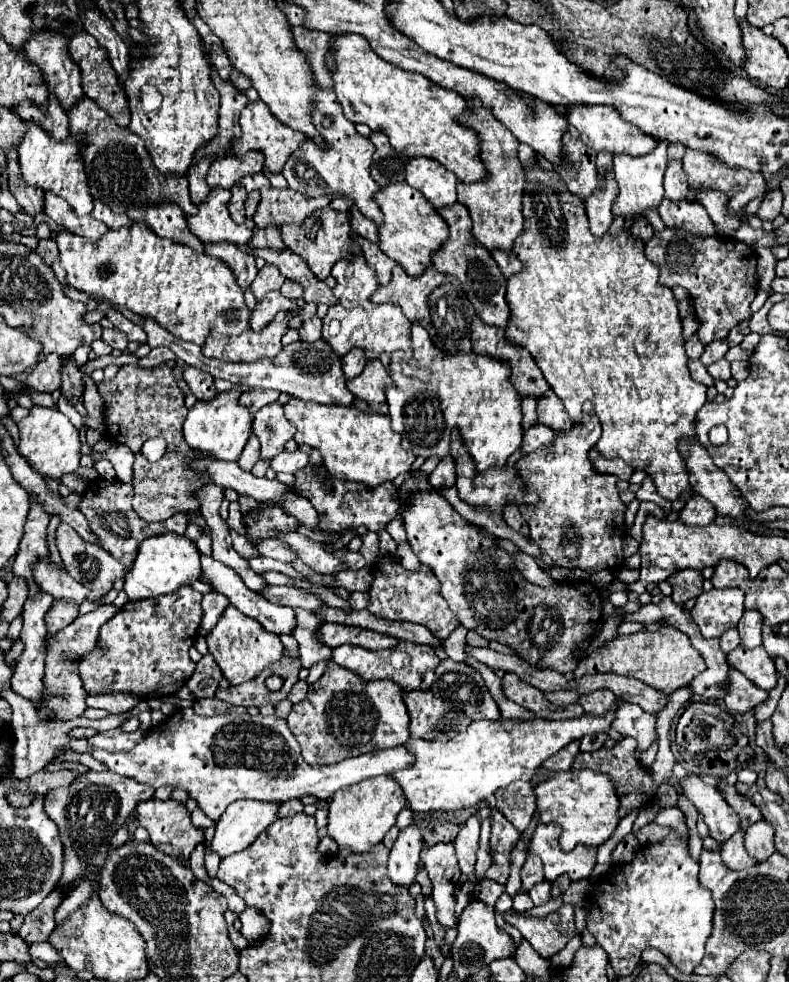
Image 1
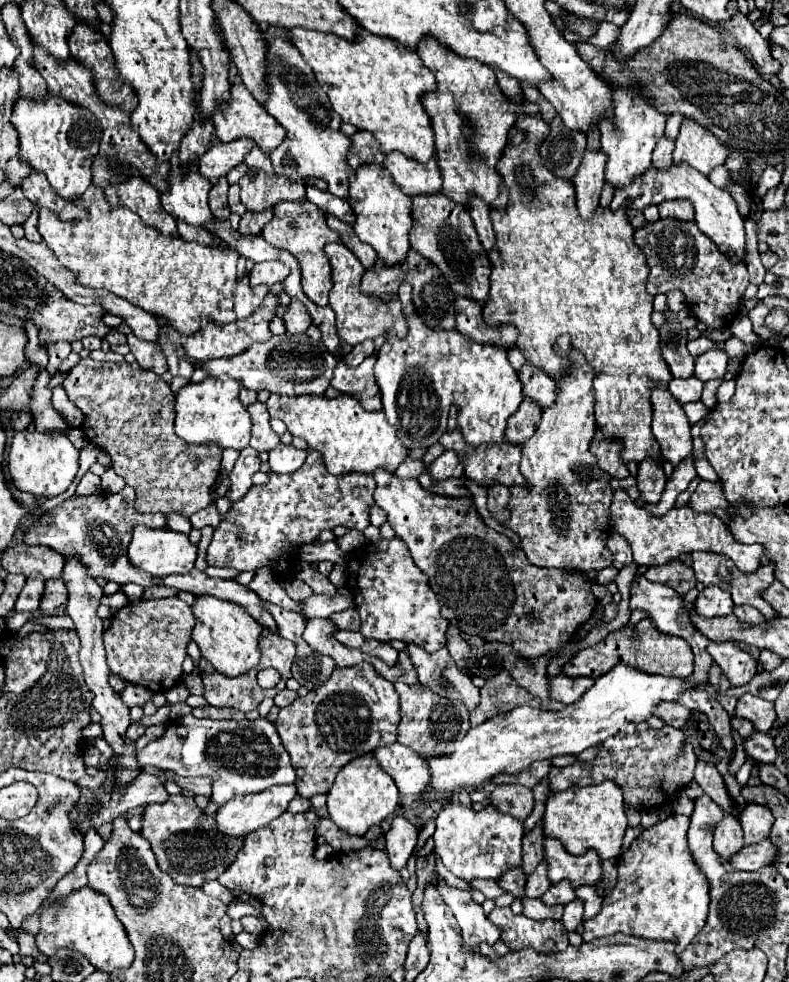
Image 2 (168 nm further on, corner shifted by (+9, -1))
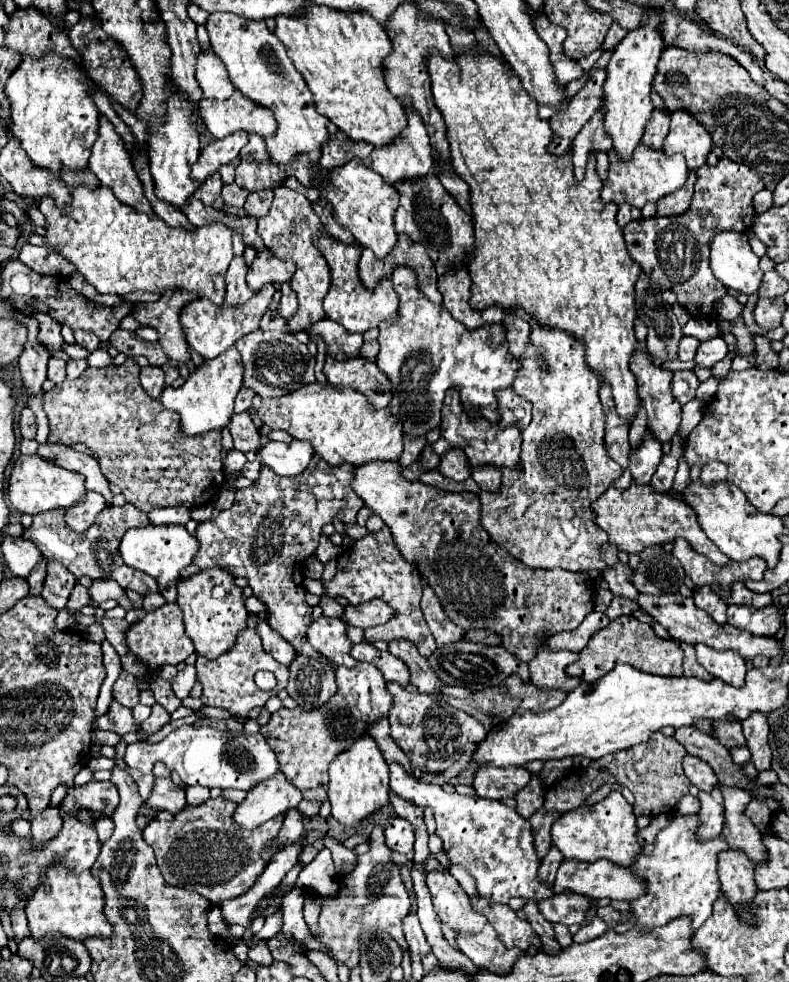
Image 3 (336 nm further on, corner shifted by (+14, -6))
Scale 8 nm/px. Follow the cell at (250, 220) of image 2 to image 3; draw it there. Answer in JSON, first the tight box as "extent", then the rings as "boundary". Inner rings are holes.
{"extent":[244,191,274,217],"boundary":[[[252,191],[244,203],[244,211],[252,217],[264,217],[272,205],[274,191]]]}

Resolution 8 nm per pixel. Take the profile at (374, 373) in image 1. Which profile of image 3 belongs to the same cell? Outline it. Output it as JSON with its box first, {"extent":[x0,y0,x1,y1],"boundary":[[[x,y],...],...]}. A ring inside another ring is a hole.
{"extent":[324,357,392,407],"boundary":[[[326,357],[324,375],[328,383],[334,387],[352,387],[368,397],[374,407],[388,407],[392,399],[392,385],[388,377],[366,359],[346,359],[336,361],[334,357]]]}

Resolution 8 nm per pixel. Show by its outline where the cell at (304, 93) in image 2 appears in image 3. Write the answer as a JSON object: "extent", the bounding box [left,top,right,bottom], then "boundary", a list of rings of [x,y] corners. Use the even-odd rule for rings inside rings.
{"extent":[206,13,328,163],"boundary":[[[232,13],[208,15],[206,29],[210,35],[210,45],[216,55],[224,61],[230,81],[254,103],[268,107],[278,123],[276,133],[266,139],[268,155],[276,163],[288,163],[300,153],[320,149],[328,139],[326,123],[328,119],[316,113],[312,93],[308,91],[304,79],[286,55],[284,45],[274,33],[268,31],[264,21],[250,21]]]}

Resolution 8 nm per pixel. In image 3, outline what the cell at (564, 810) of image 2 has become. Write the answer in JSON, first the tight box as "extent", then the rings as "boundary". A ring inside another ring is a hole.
{"extent":[552,791,642,867],"boundary":[[[612,791],[604,801],[588,807],[582,805],[570,813],[564,813],[552,827],[552,841],[564,853],[566,859],[576,861],[596,861],[610,859],[612,863],[630,867],[640,855],[642,847],[638,845],[638,825],[632,805],[622,797],[620,791]]]}

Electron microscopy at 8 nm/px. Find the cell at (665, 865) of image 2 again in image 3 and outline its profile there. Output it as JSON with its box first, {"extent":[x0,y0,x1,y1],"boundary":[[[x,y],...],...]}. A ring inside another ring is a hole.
{"extent":[598,815,728,929],"boundary":[[[698,815],[674,817],[658,835],[652,845],[644,847],[644,855],[640,855],[632,869],[636,875],[646,879],[648,893],[636,901],[632,901],[632,915],[622,915],[612,907],[600,907],[598,917],[608,925],[616,927],[622,917],[628,921],[636,921],[636,927],[660,927],[676,917],[690,917],[692,927],[698,929],[712,913],[714,901],[720,897],[720,879],[716,873],[718,855],[728,849],[726,839],[720,835],[716,839],[698,839]]]}

